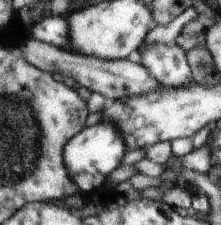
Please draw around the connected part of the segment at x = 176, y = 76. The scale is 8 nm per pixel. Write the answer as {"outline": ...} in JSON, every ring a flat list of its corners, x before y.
{"outline":[[155,43,145,45,145,49,139,47,133,58,142,63,161,85,173,89,194,81,185,54,186,51,176,43]]}

